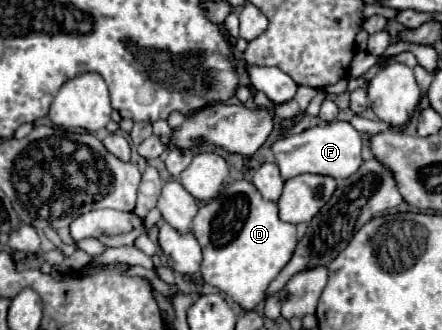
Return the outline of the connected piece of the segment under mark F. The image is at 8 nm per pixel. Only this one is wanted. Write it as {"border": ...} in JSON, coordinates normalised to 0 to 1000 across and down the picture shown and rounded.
{"border":[[[742,370],[733,382],[697,388],[679,406],[647,412],[615,436],[615,461],[624,473],[624,497],[643,533],[643,545],[679,533],[679,527],[729,527],[751,533],[760,545],[778,545],[796,533],[819,497],[819,424],[814,400],[805,400],[792,370]]]}

